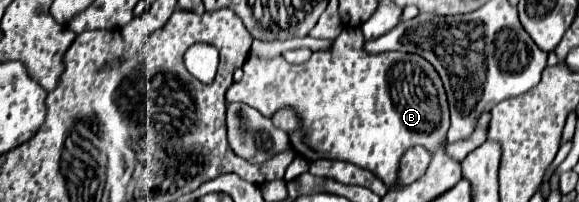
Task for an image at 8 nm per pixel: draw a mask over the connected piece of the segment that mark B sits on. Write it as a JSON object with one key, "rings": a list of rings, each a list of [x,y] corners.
{"rings":[[[345,28],[327,50],[313,52],[311,58],[299,66],[285,62],[281,56],[249,56],[243,64],[243,80],[227,90],[227,102],[243,102],[257,108],[267,118],[283,108],[291,108],[301,120],[301,130],[289,132],[291,146],[297,154],[309,162],[319,158],[353,162],[391,184],[397,176],[399,156],[409,146],[423,146],[435,154],[441,150],[449,130],[449,106],[439,74],[421,56],[401,52],[367,54],[363,44],[361,28]]]}

